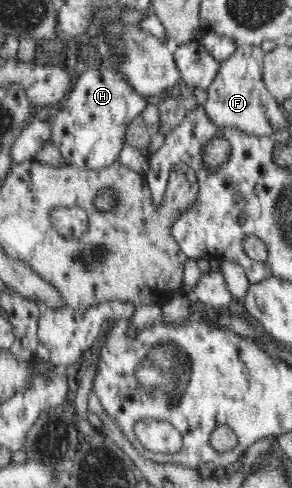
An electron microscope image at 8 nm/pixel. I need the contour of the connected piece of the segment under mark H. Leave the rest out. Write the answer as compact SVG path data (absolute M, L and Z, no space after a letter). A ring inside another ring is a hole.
M89 68L67 93L51 124L51 140L70 166L103 170L117 162L125 145L126 124L145 110L148 102L136 93L115 68Z

